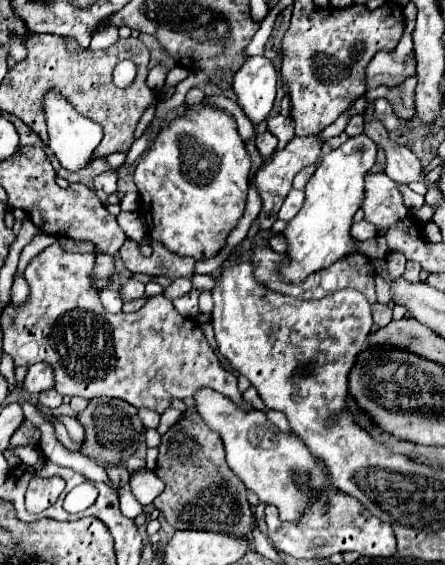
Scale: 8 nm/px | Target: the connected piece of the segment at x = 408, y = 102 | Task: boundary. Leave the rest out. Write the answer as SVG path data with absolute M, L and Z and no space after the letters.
M408 77L404 81L404 85L396 85L394 89L390 89L386 85L370 89L366 93L366 99L370 103L370 101L374 101L378 97L384 97L394 105L394 111L396 111L398 117L412 119L414 117L414 87L416 87L416 77Z

